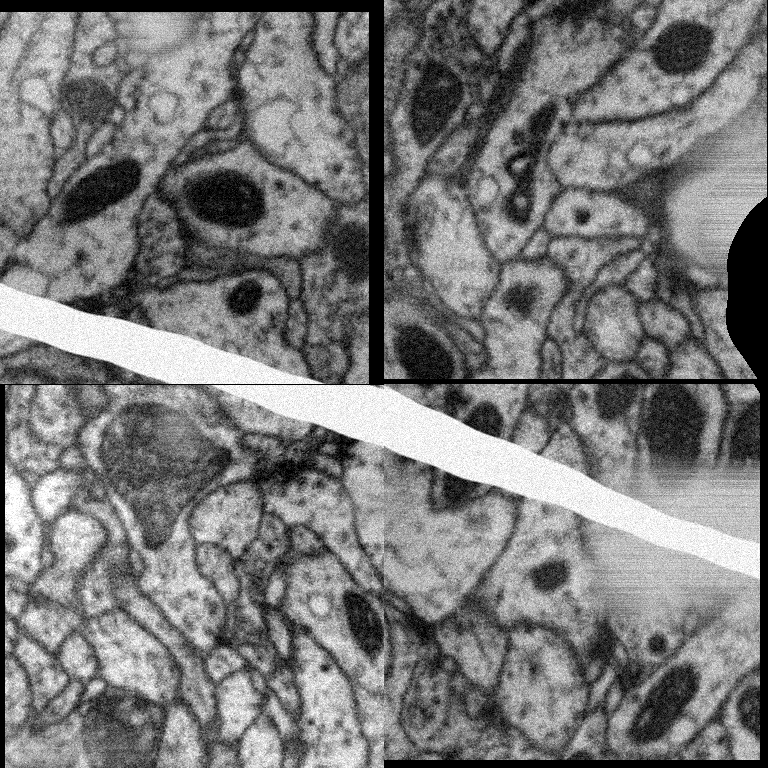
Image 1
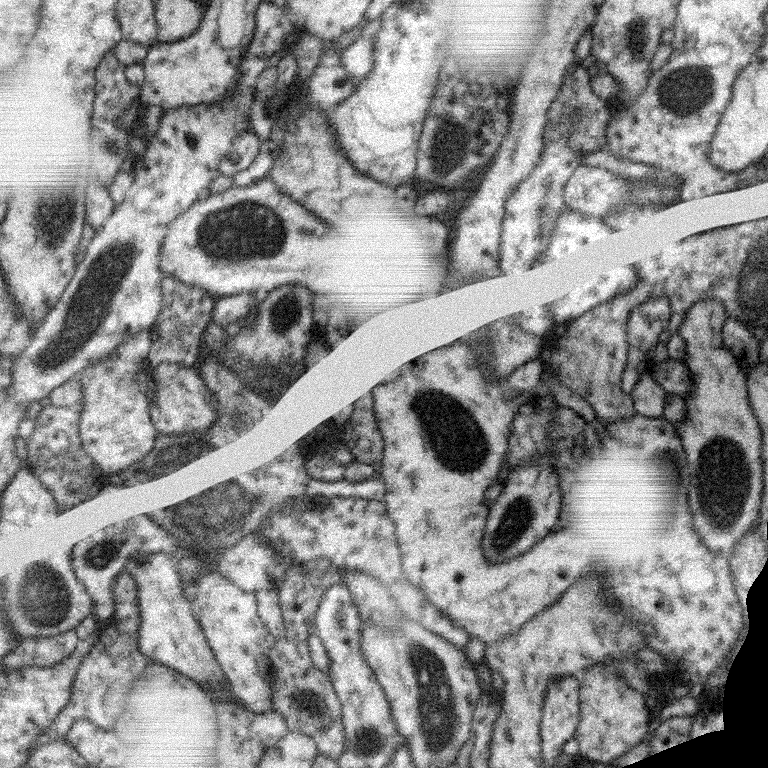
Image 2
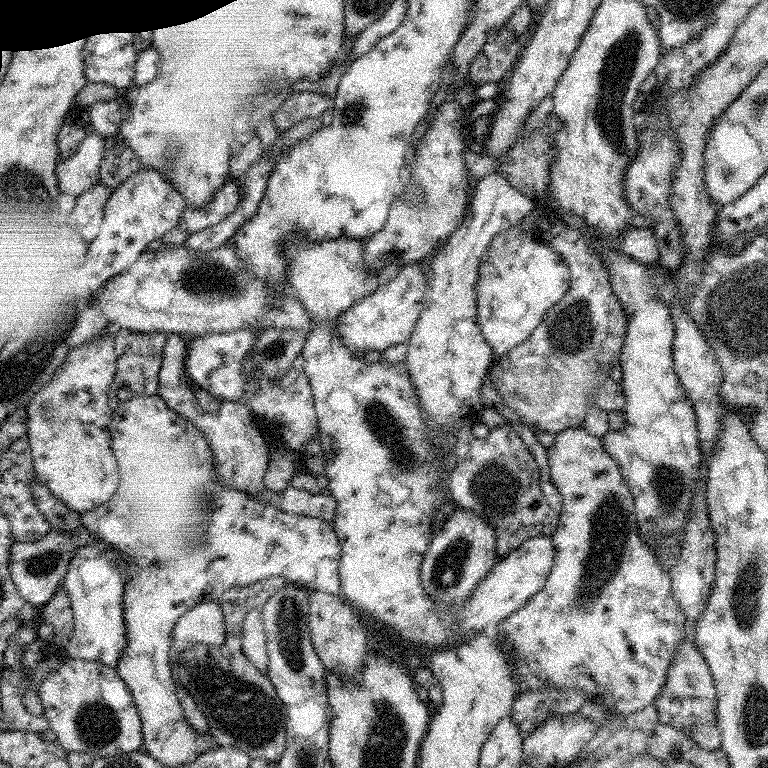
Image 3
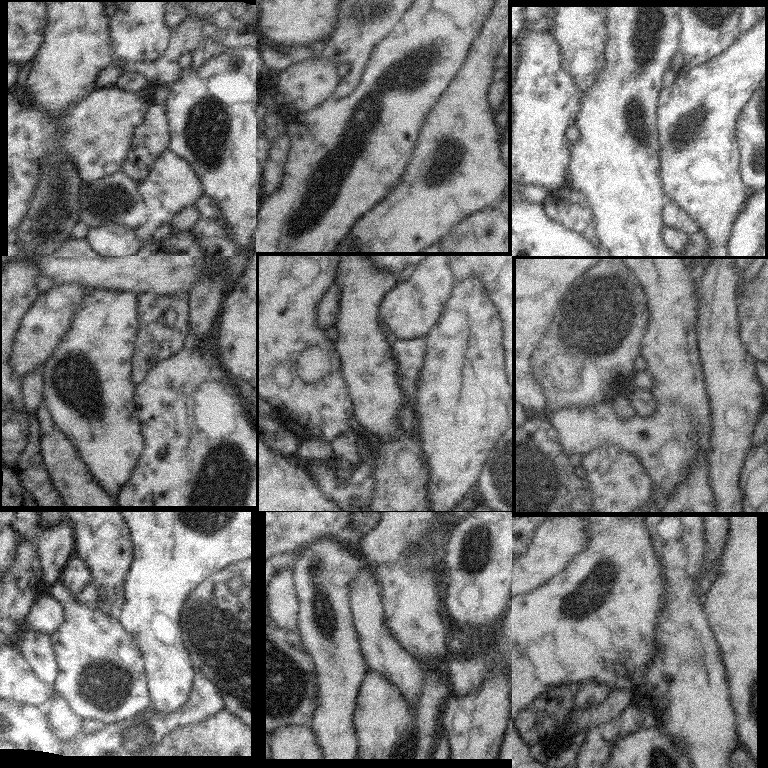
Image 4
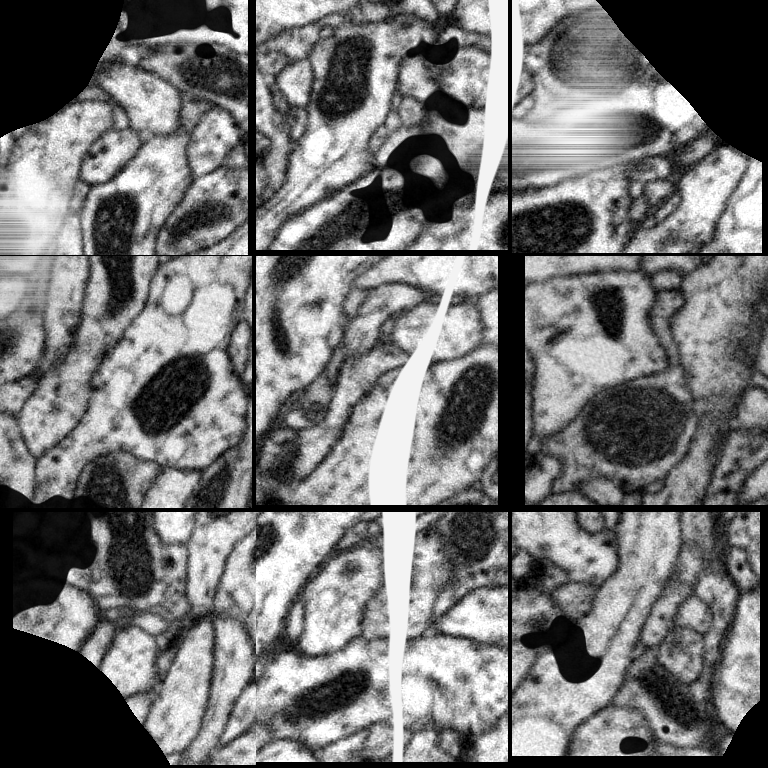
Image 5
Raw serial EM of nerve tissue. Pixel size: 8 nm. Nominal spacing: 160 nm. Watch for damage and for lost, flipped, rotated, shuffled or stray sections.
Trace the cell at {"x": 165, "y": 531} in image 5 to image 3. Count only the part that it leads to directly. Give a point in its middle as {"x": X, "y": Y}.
{"x": 255, "y": 647}

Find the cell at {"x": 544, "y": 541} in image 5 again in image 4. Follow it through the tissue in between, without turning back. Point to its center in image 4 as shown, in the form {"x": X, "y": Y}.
{"x": 615, "y": 163}

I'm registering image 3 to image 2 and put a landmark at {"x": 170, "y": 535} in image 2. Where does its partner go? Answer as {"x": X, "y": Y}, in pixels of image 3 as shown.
{"x": 120, "y": 545}

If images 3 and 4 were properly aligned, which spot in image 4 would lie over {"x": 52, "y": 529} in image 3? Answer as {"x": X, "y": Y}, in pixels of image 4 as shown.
{"x": 79, "y": 498}

